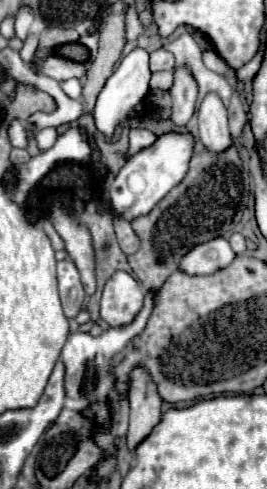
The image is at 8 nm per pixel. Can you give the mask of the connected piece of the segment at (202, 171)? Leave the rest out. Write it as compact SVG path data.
M235 145L219 153L203 149L193 155L185 179L175 185L147 215L131 221L133 231L141 239L141 247L137 253L127 257L127 263L137 279L145 283L147 291L159 291L165 279L179 269L177 265L183 253L235 229L249 203L249 185L249 171L243 167Z

